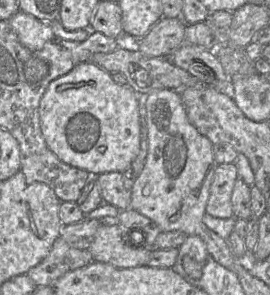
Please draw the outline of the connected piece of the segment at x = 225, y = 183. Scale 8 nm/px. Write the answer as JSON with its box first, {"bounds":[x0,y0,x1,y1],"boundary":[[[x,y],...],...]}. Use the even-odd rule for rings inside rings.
{"bounds":[206,163,238,219],"boundary":[[[234,163],[216,165],[206,204],[207,214],[221,219],[234,215],[231,195],[237,179],[238,173]]]}

